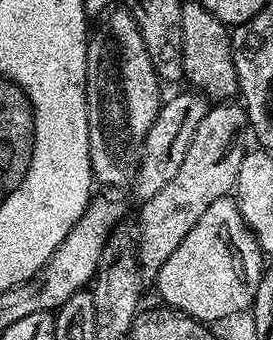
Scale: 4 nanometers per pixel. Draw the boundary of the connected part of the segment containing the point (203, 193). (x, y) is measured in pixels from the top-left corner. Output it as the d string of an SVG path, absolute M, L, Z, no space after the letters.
M217 104L206 109L203 120L193 137L193 143L179 164L179 172L155 192L155 196L140 203L136 218L141 221L141 262L145 262L145 274L158 274L163 264L179 248L179 244L199 224L199 216L215 204L215 200L234 193L241 162L247 147L241 143L241 133L249 126L249 115L242 105Z

